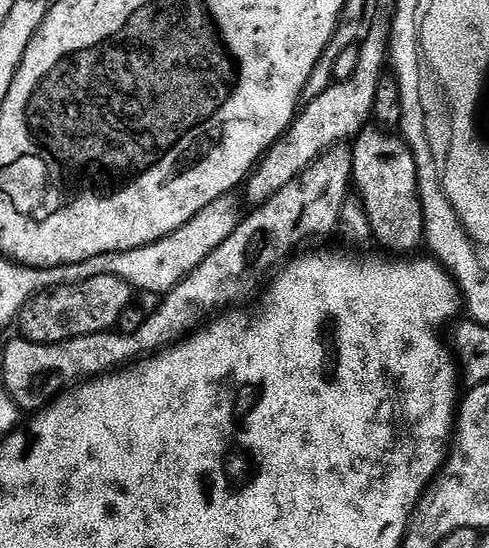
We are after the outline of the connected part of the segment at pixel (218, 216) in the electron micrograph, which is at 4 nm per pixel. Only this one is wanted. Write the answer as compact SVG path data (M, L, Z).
M224 199L216 200L207 205L191 222L179 226L171 234L151 242L147 246L139 246L122 252L104 252L105 268L97 268L97 256L90 256L83 262L89 272L97 272L100 276L123 278L138 293L172 292L175 285L194 272L200 264L213 253L223 242L227 242L230 234L237 229L238 221L229 220L233 216L233 208Z

